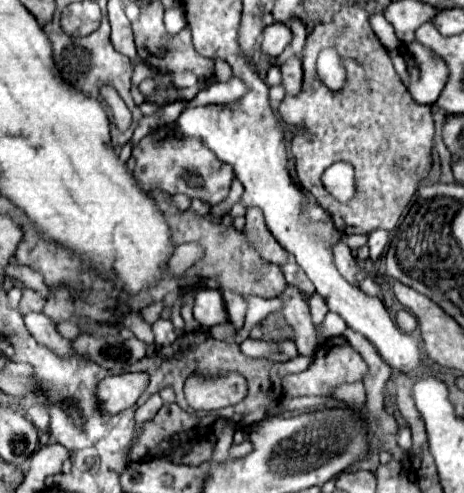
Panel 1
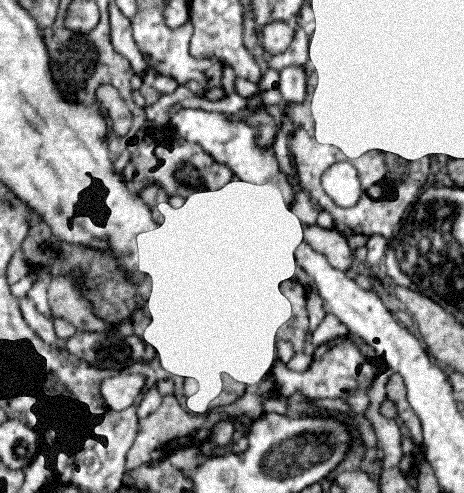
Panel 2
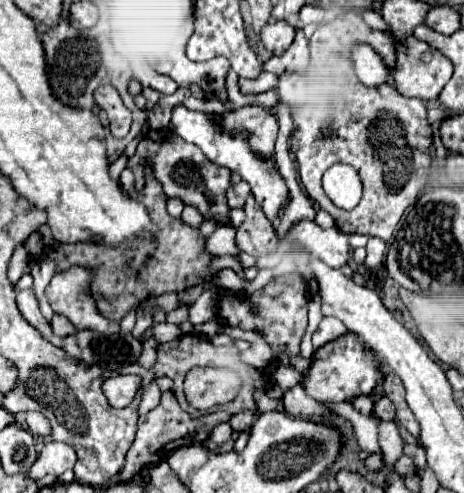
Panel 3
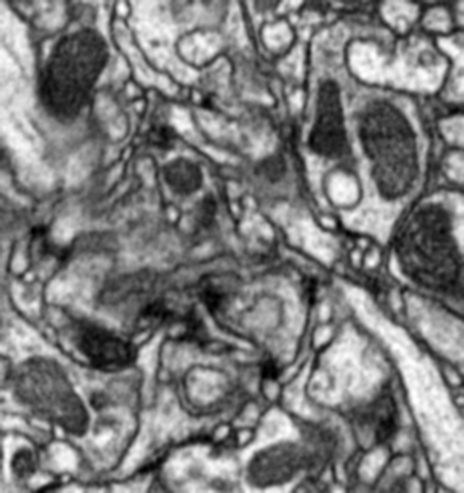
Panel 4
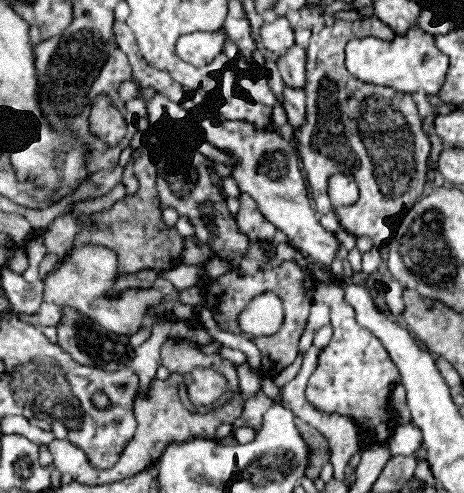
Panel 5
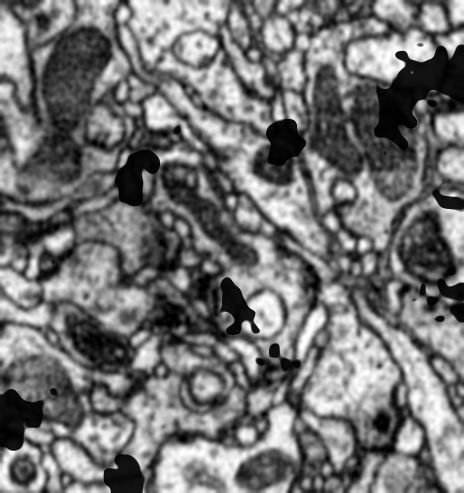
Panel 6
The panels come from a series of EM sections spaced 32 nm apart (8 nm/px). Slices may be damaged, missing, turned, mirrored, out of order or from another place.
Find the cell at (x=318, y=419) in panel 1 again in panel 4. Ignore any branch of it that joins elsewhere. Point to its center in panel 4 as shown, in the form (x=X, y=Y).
(x=227, y=484)

